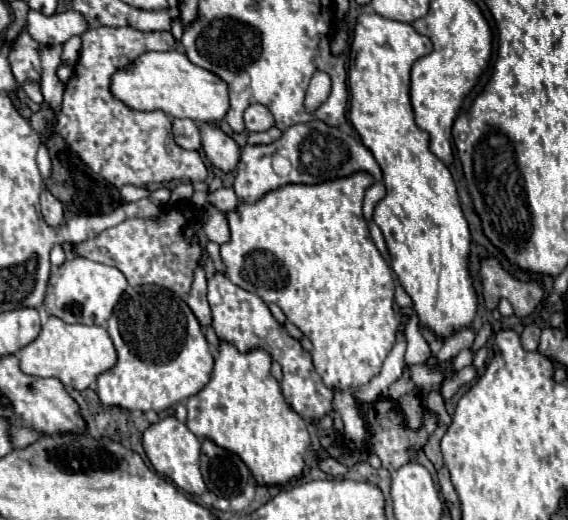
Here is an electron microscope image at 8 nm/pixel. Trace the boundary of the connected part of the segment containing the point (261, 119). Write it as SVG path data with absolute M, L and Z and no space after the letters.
M251 104L245 110L243 120L245 120L245 128L249 132L265 132L273 126L273 114L263 104Z

